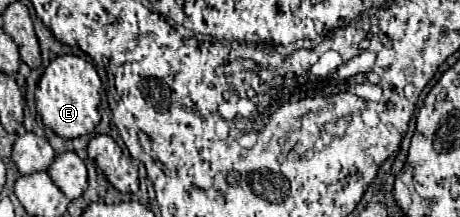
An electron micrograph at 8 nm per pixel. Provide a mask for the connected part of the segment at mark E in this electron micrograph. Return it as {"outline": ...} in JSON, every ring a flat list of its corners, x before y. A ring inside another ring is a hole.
{"outline":[[70,54,58,56,56,60,50,62,50,66,46,68,34,92,36,112,40,114,42,122,48,128,52,128,60,138,66,138,66,140,80,138,84,134,90,134,100,122,100,112,98,112,100,88,102,88,102,82,98,78,98,72,88,60,80,56,70,56]]}

